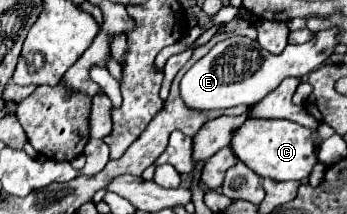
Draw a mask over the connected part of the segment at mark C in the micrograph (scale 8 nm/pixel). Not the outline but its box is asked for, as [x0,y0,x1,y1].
[229,119,317,181]

